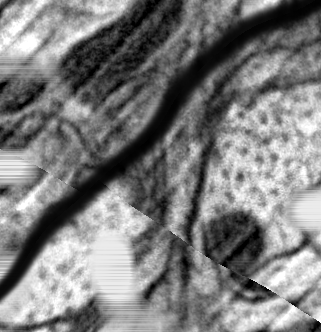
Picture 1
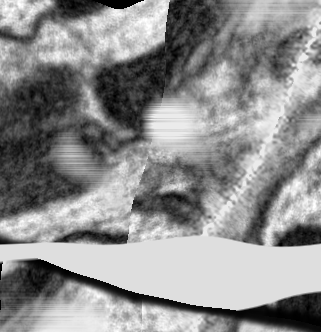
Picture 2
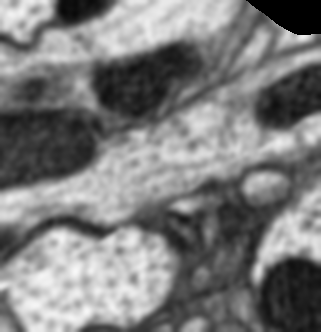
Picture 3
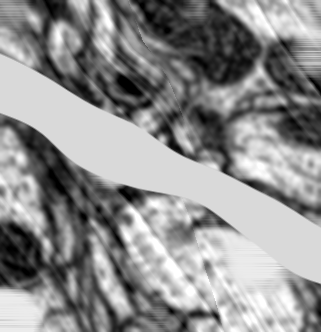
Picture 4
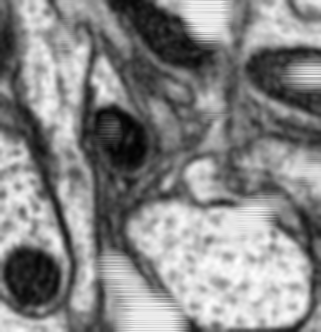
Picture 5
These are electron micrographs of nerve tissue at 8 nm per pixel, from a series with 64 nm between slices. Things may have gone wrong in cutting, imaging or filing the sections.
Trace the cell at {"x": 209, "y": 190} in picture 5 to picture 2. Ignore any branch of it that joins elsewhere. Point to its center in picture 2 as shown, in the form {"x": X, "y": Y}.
{"x": 178, "y": 181}

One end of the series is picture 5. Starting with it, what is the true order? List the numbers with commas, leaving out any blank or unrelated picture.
5, 1, 4, 2, 3

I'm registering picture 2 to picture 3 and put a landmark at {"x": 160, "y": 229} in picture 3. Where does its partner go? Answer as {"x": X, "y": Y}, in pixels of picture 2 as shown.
{"x": 159, "y": 211}

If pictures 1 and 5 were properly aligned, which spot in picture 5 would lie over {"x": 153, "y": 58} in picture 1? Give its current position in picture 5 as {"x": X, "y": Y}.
{"x": 135, "y": 48}

